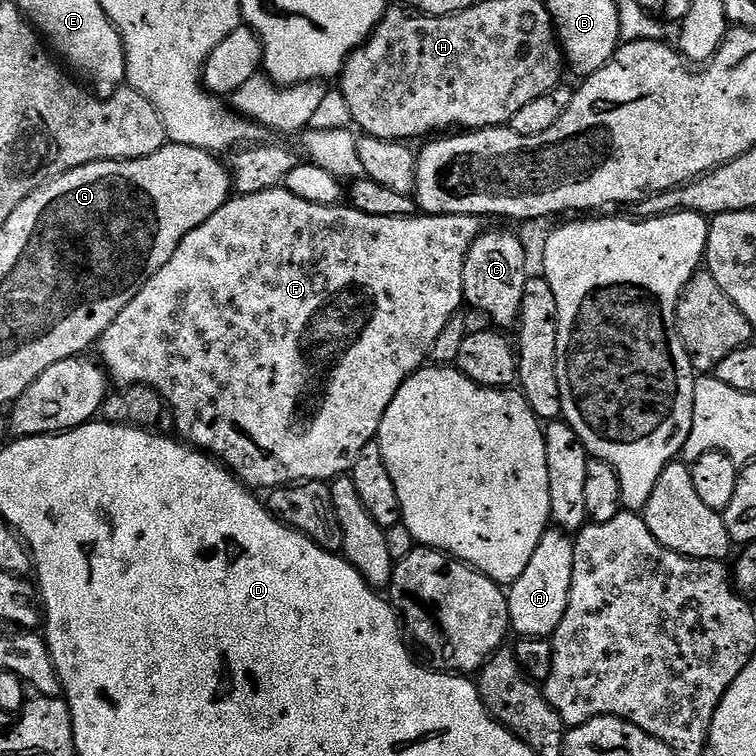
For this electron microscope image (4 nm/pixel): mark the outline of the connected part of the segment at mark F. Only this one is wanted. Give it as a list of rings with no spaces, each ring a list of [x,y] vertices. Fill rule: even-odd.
[[[283,186],[245,196],[233,195],[218,214],[210,214],[202,226],[190,230],[190,234],[182,238],[170,262],[166,262],[166,266],[162,266],[162,270],[158,270],[158,274],[154,274],[142,290],[138,290],[122,314],[110,322],[98,341],[99,363],[104,365],[117,385],[146,384],[158,390],[168,406],[171,423],[176,423],[180,431],[177,432],[179,439],[216,457],[249,489],[271,490],[283,484],[298,484],[301,480],[331,482],[338,476],[351,473],[358,450],[379,437],[386,406],[394,402],[394,394],[398,394],[402,382],[425,367],[434,338],[438,338],[438,334],[442,334],[442,326],[461,311],[465,303],[464,263],[470,246],[480,236],[480,224],[479,216],[417,214],[378,218],[343,203],[308,202]]]

